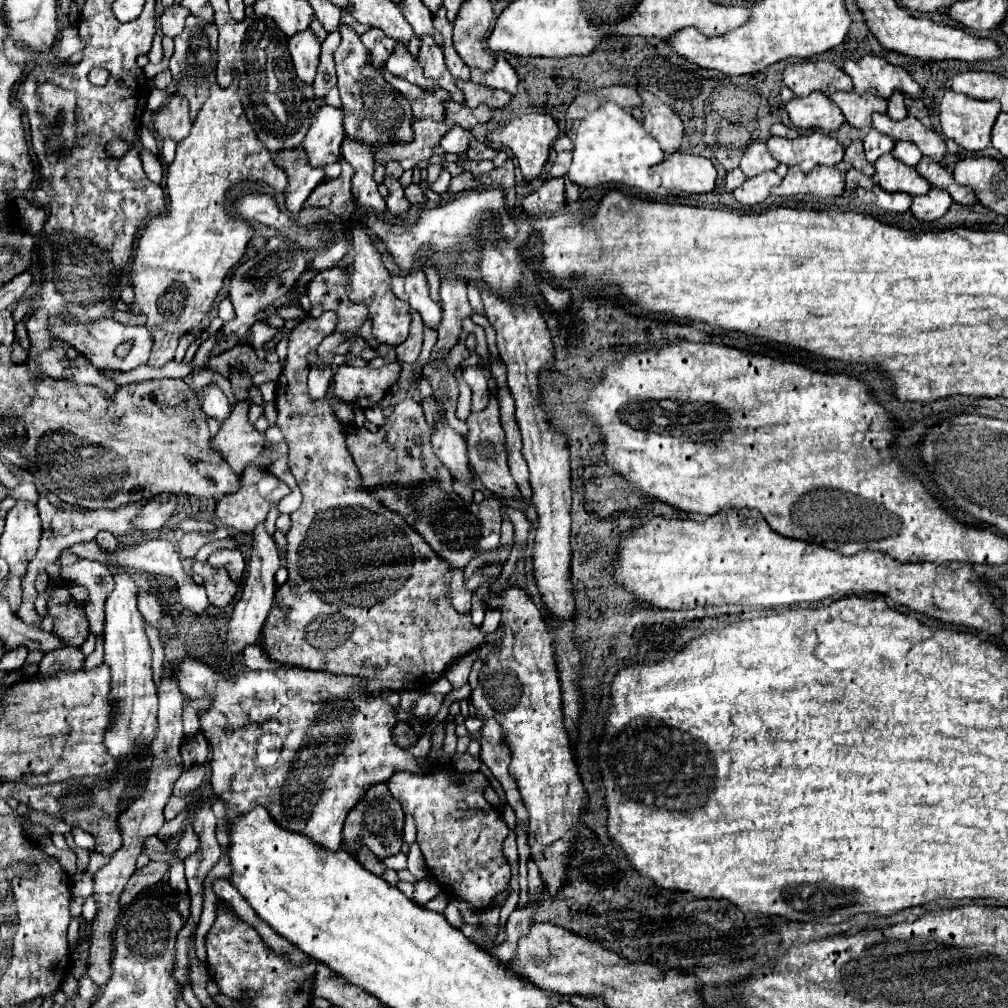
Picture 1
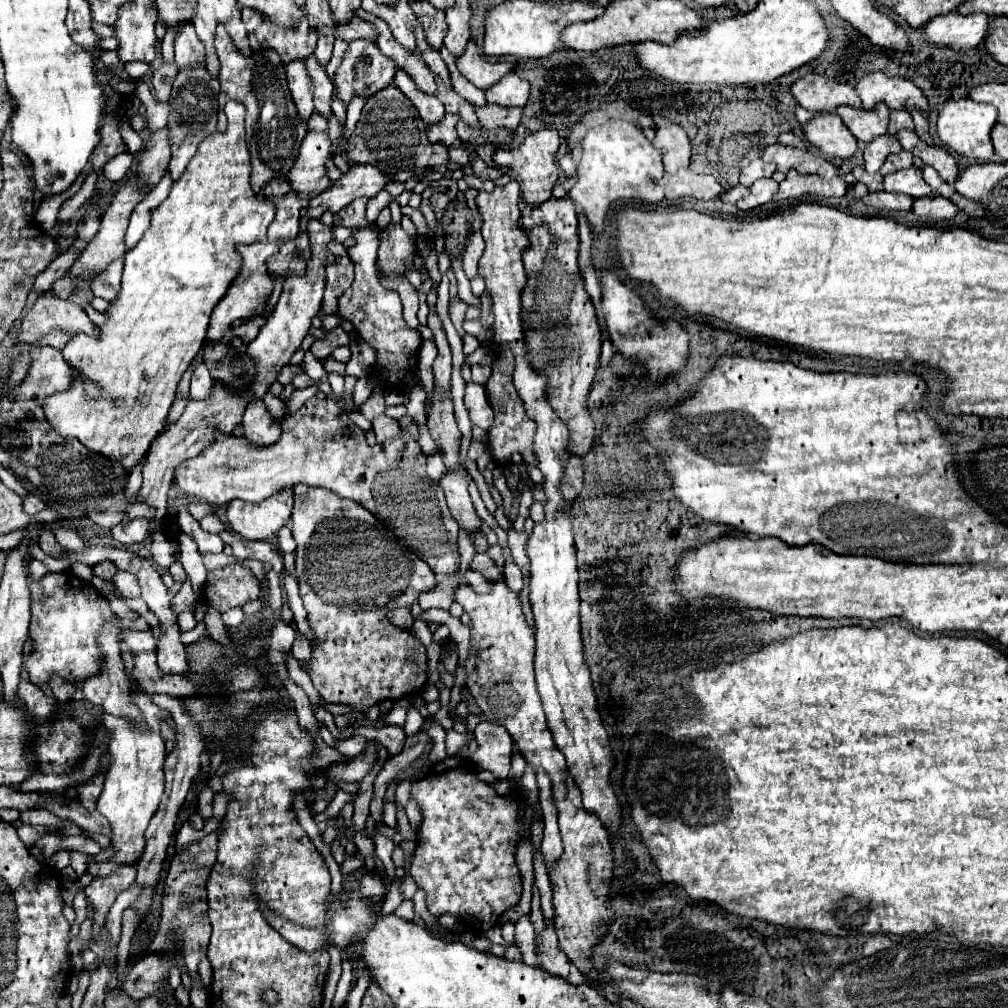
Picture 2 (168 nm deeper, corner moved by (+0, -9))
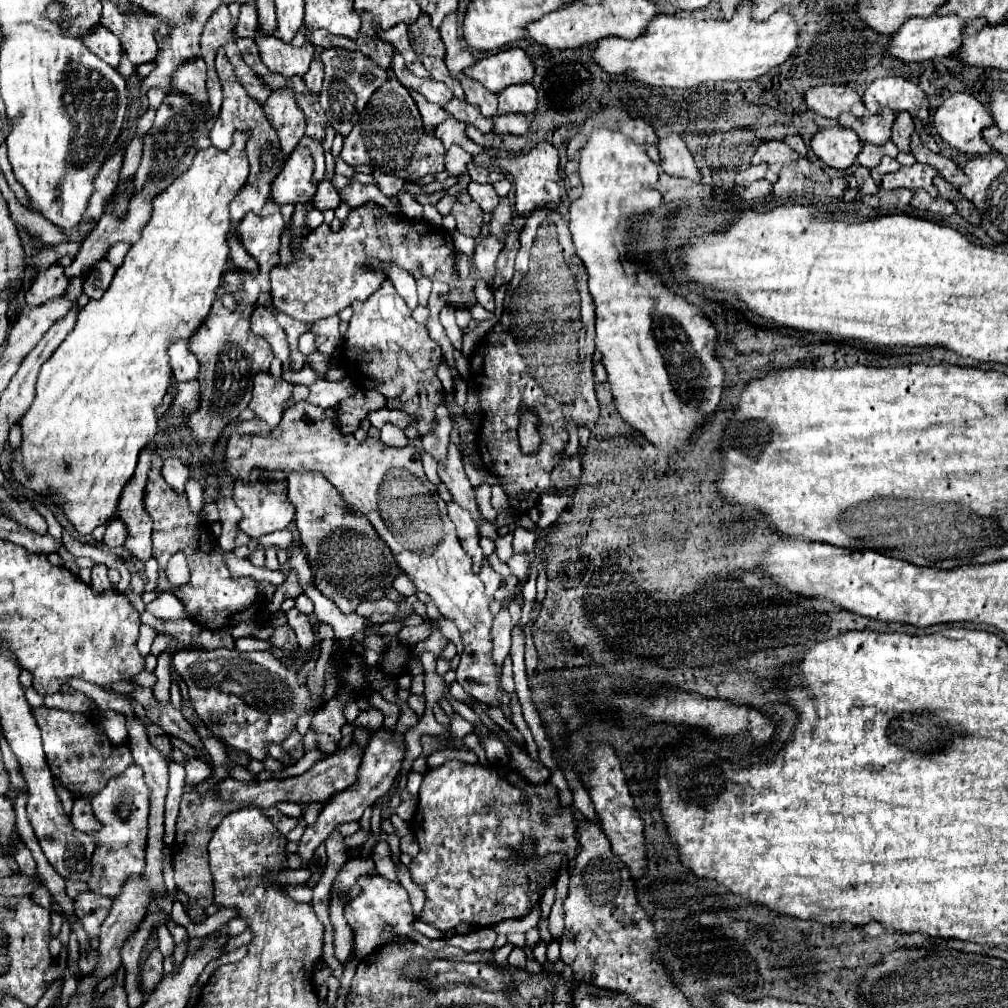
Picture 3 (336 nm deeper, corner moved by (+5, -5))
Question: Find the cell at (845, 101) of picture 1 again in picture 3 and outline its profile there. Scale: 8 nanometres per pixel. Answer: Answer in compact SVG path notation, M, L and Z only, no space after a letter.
M843 113L839 117L841 127L853 129L863 143L881 145L891 137L891 125L895 121L895 113L877 113L877 115L865 115L865 117L853 117L851 113Z

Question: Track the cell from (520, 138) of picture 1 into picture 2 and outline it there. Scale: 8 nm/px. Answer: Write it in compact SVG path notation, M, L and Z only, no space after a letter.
M542 129L542 131L536 131L536 133L528 135L522 141L522 145L518 149L514 149L514 151L498 149L494 153L494 163L498 167L510 167L518 175L524 203L534 207L534 205L540 205L540 203L544 203L544 201L548 201L552 197L552 187L558 181L558 167L554 163L558 145L560 145L558 131L556 129Z

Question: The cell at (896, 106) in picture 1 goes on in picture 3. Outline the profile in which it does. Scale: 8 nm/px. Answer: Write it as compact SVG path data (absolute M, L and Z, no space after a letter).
M897 113L893 129L891 129L891 139L901 151L909 151L909 137L913 133L913 119L909 113Z

